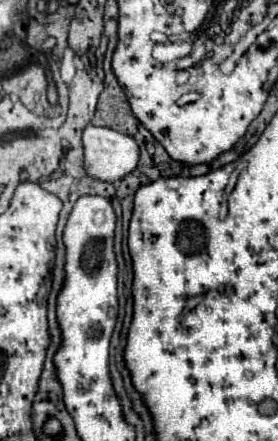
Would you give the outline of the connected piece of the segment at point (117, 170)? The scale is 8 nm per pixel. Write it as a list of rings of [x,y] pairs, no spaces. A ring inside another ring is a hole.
[[[88,124],[82,134],[84,168],[88,176],[114,182],[130,174],[138,164],[138,144],[132,136]]]

